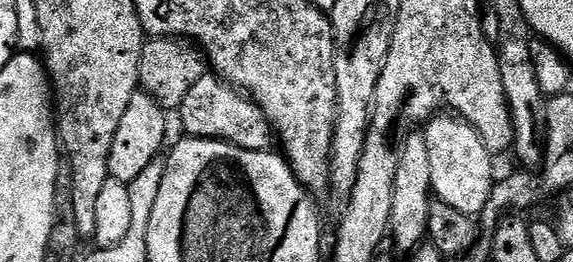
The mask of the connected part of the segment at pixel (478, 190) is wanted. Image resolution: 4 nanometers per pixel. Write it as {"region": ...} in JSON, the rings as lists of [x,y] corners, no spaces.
{"region":[[[435,115],[424,129],[428,143],[428,156],[432,163],[433,196],[471,215],[481,214],[494,190],[496,176],[492,154],[486,149],[480,135],[457,115]]]}

